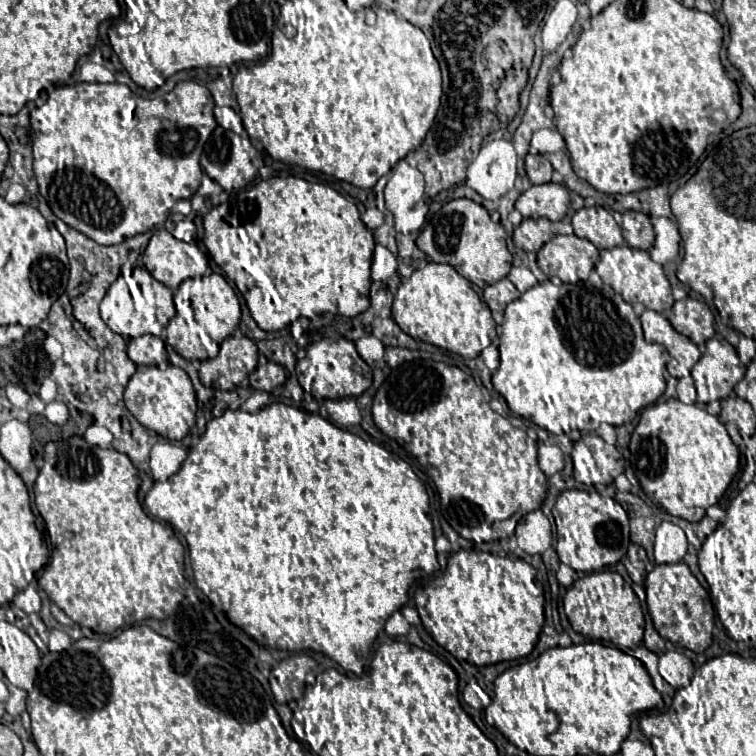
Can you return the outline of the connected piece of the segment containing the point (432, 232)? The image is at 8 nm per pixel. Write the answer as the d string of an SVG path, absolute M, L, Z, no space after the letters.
M457 198L447 202L437 214L429 218L417 236L417 244L419 250L423 250L433 262L451 264L463 278L479 288L485 288L505 278L511 270L511 254L507 250L505 238L505 228L493 222L481 204L469 198Z

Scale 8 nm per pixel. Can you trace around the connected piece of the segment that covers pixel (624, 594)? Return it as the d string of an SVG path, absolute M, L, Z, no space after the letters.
M603 570L603 572L587 574L575 580L575 584L567 588L563 604L573 630L579 634L583 632L583 636L587 638L611 644L619 650L635 648L643 640L645 616L643 616L639 598L633 592L633 588L617 572Z

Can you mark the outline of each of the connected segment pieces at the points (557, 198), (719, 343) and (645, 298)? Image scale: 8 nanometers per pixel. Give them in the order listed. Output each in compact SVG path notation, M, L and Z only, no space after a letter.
M541 184L531 186L529 190L521 192L515 202L515 208L521 212L523 218L549 218L553 222L563 220L569 210L569 192L563 184Z
M707 340L703 356L691 368L691 376L697 388L697 402L727 398L744 374L745 368L735 348L727 340Z
M627 244L607 248L599 252L599 262L595 264L595 270L601 277L604 284L615 290L615 293L621 294L623 300L629 304L643 304L649 310L655 310L659 314L667 314L673 308L673 294L671 294L671 284L665 278L663 266L653 262L645 250L629 248Z

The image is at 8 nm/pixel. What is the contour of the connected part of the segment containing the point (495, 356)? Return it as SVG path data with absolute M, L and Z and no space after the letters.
M487 346L483 352L481 352L481 358L485 360L485 364L487 364L487 368L491 370L491 372L495 372L497 370L497 366L499 366L499 351L497 346Z

